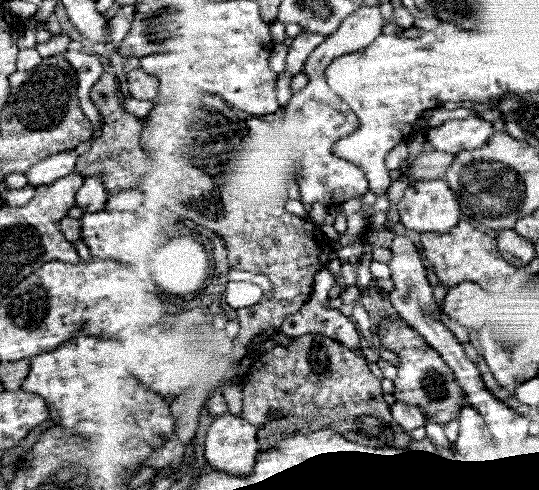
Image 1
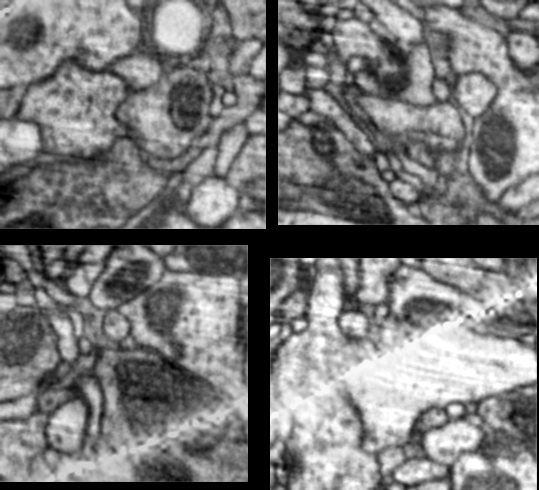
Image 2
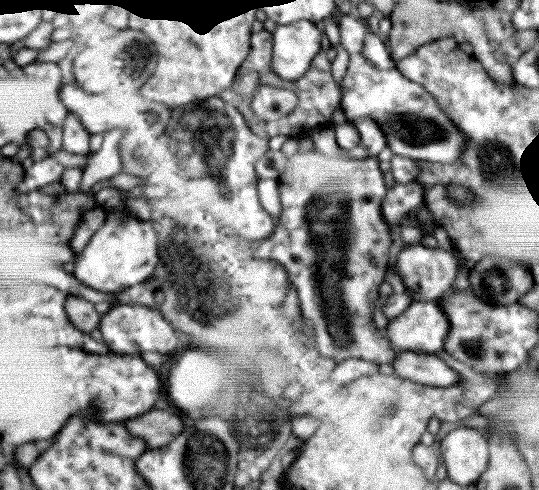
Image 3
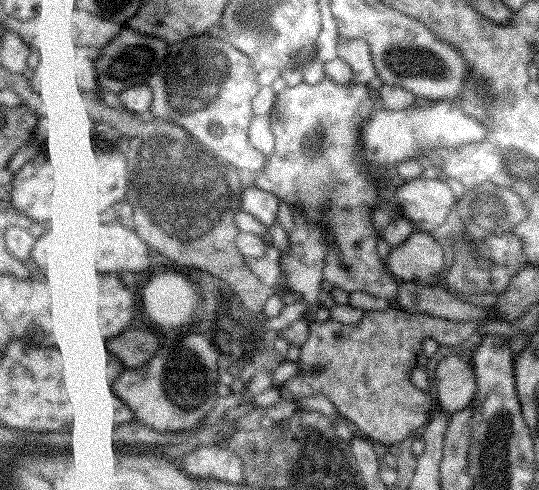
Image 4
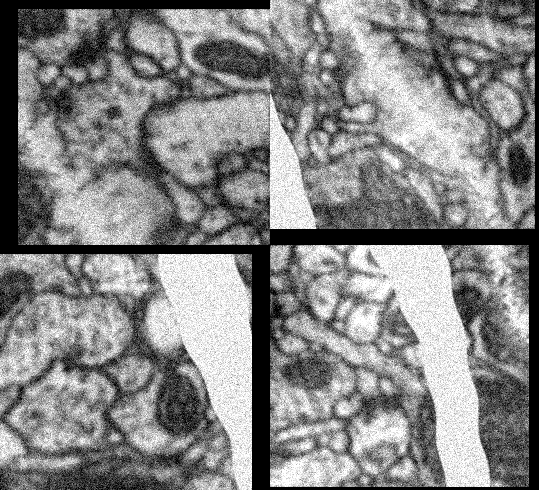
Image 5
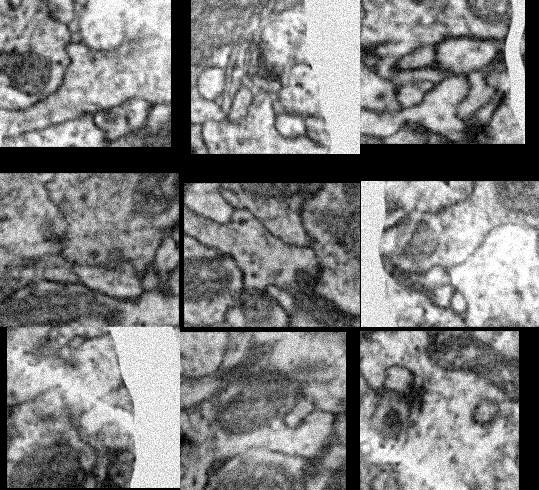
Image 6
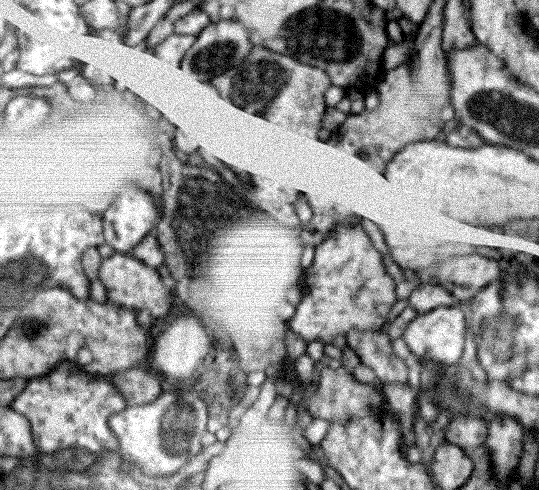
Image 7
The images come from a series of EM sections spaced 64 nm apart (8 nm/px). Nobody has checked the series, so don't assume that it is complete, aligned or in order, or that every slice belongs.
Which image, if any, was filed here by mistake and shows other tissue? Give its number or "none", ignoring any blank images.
6

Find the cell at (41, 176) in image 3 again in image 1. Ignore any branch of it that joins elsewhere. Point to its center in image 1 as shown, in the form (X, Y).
(27, 60)

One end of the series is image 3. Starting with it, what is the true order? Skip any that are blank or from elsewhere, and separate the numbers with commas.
3, 4, 5, 7, 2, 1

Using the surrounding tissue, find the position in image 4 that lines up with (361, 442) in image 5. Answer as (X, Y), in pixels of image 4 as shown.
(32, 192)

